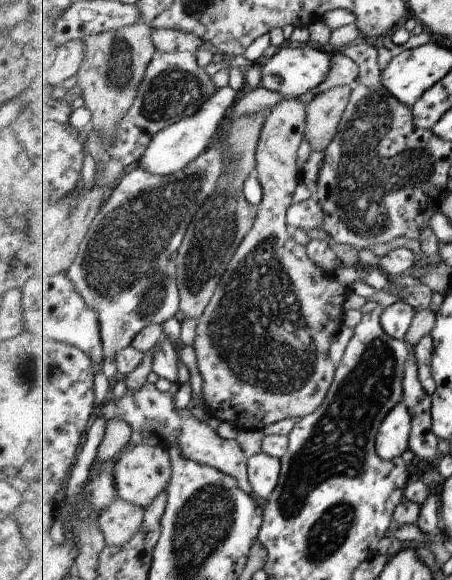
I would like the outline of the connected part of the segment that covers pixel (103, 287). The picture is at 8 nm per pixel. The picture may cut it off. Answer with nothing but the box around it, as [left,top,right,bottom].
[67,85,286,379]

